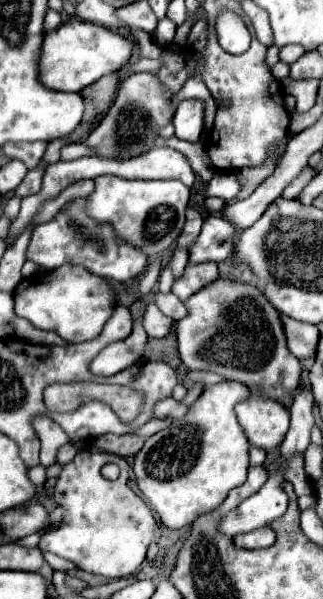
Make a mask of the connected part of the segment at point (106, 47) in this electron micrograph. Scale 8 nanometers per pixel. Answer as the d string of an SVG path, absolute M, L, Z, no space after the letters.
M71 18L59 28L45 32L41 52L39 52L39 82L47 90L57 92L79 92L81 88L93 84L101 76L119 70L127 64L131 56L131 42L113 30L99 28L97 24Z

